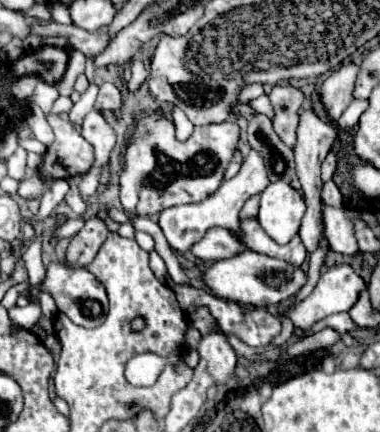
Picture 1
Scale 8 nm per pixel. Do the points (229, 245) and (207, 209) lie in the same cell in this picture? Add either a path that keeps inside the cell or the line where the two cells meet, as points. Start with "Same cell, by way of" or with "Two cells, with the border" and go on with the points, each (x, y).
Two cells, with the border (191, 252), (193, 245), (202, 241), (209, 229), (225, 228), (228, 232), (238, 236)

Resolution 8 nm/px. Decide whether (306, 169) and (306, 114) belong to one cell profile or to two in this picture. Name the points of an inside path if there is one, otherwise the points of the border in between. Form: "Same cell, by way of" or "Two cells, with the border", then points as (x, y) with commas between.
Same cell, by way of (307, 142)

